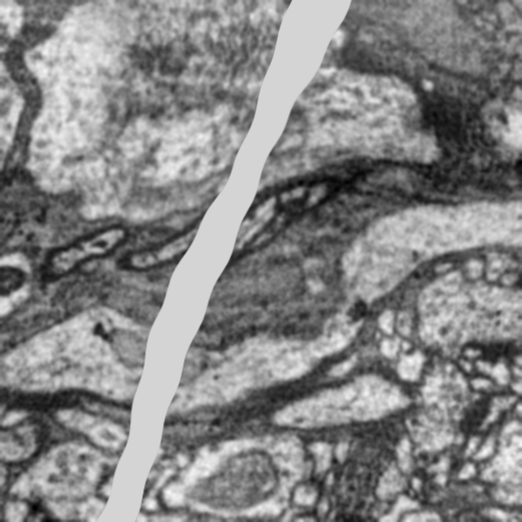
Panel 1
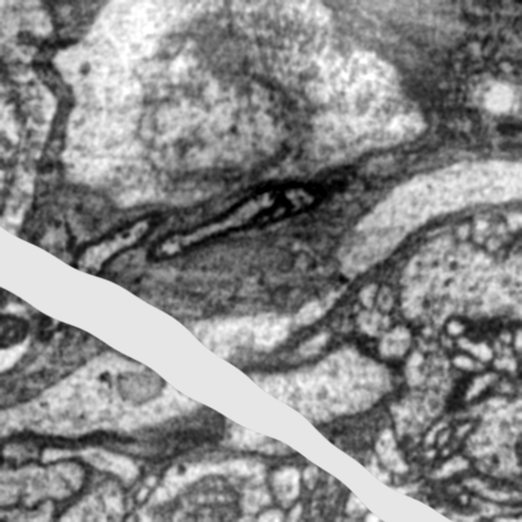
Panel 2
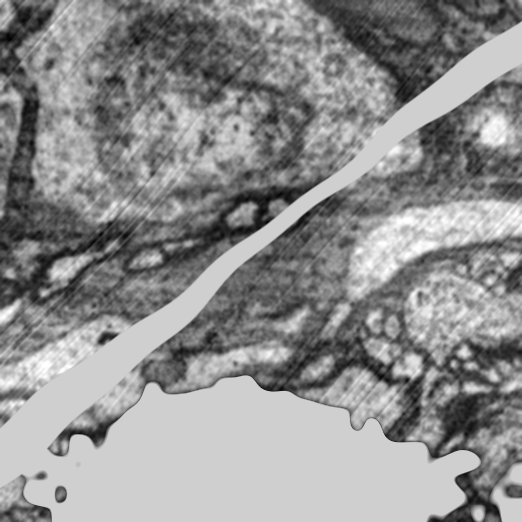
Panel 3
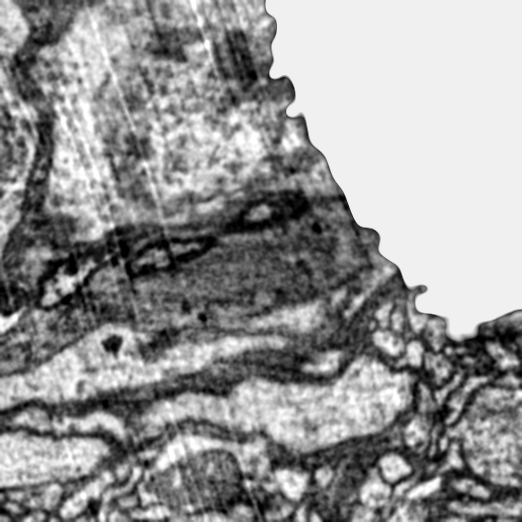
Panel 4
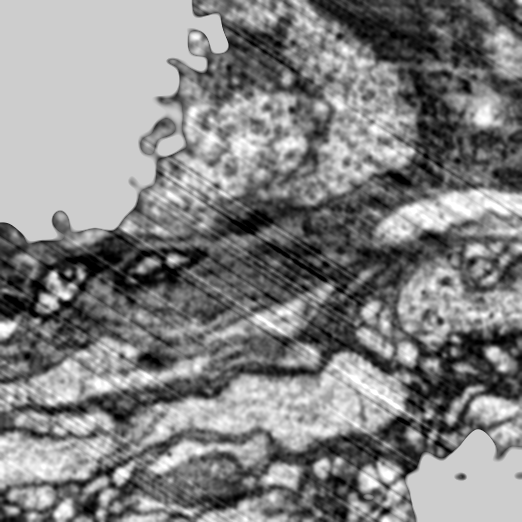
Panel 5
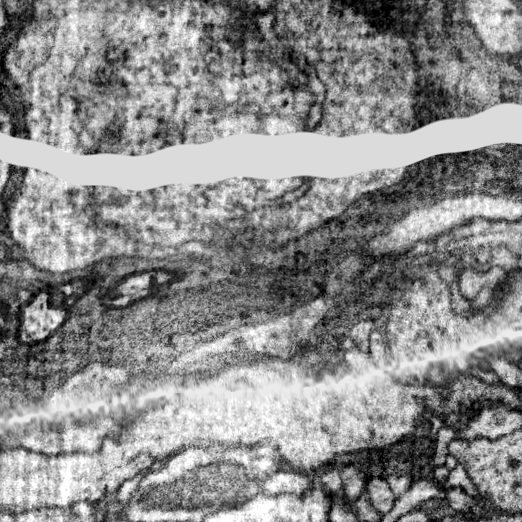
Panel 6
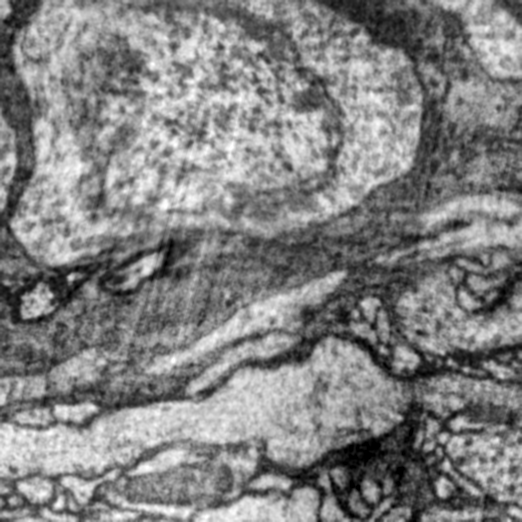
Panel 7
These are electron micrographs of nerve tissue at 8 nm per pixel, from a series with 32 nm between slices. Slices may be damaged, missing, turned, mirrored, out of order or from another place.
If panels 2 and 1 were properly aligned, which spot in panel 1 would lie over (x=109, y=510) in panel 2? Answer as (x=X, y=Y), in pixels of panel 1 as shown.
(x=72, y=475)

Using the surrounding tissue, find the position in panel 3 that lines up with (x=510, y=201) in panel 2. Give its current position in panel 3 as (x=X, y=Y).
(x=503, y=242)

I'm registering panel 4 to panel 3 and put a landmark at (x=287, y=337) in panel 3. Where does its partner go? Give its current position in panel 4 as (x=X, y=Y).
(x=299, y=330)

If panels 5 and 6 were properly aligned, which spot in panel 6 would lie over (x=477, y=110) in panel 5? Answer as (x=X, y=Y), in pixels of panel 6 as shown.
(x=469, y=82)

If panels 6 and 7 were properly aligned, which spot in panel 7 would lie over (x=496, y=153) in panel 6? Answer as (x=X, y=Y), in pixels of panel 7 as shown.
(x=497, y=136)

